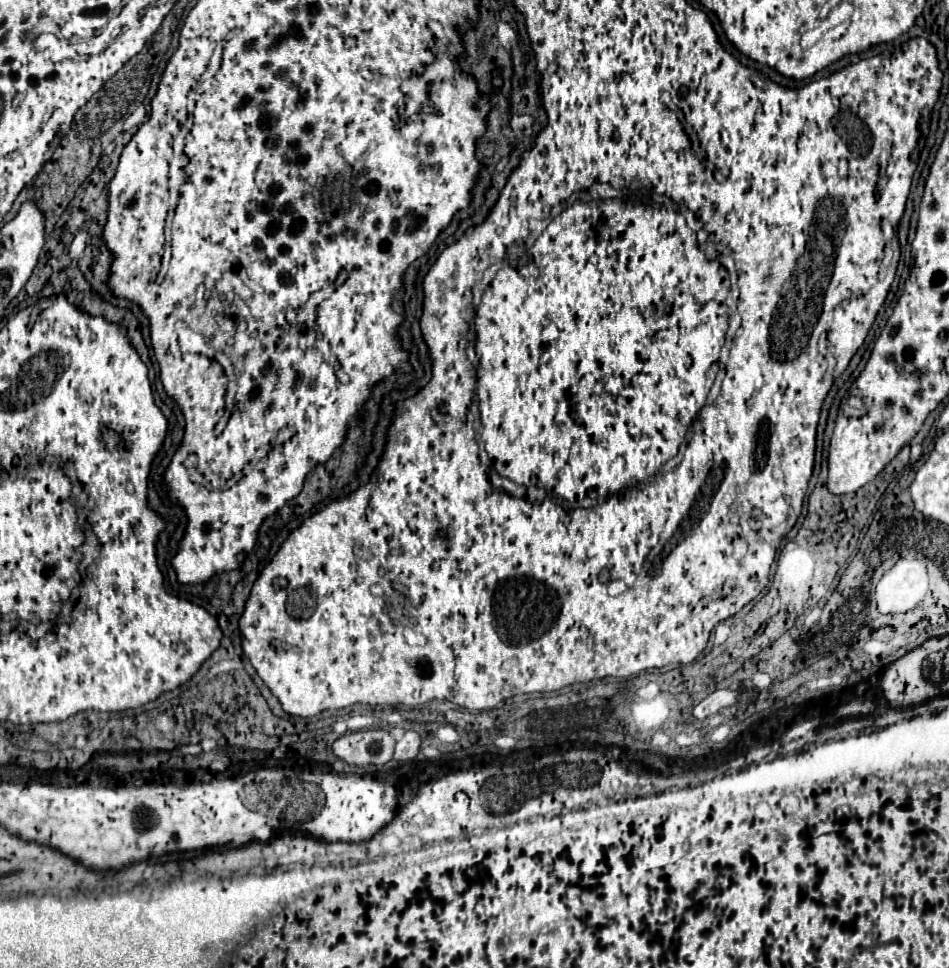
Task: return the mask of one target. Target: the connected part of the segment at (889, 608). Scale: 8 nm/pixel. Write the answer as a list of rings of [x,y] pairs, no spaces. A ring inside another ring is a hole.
[[[902,558],[898,560],[878,582],[876,602],[882,614],[908,612],[928,592],[926,566],[920,560]]]

